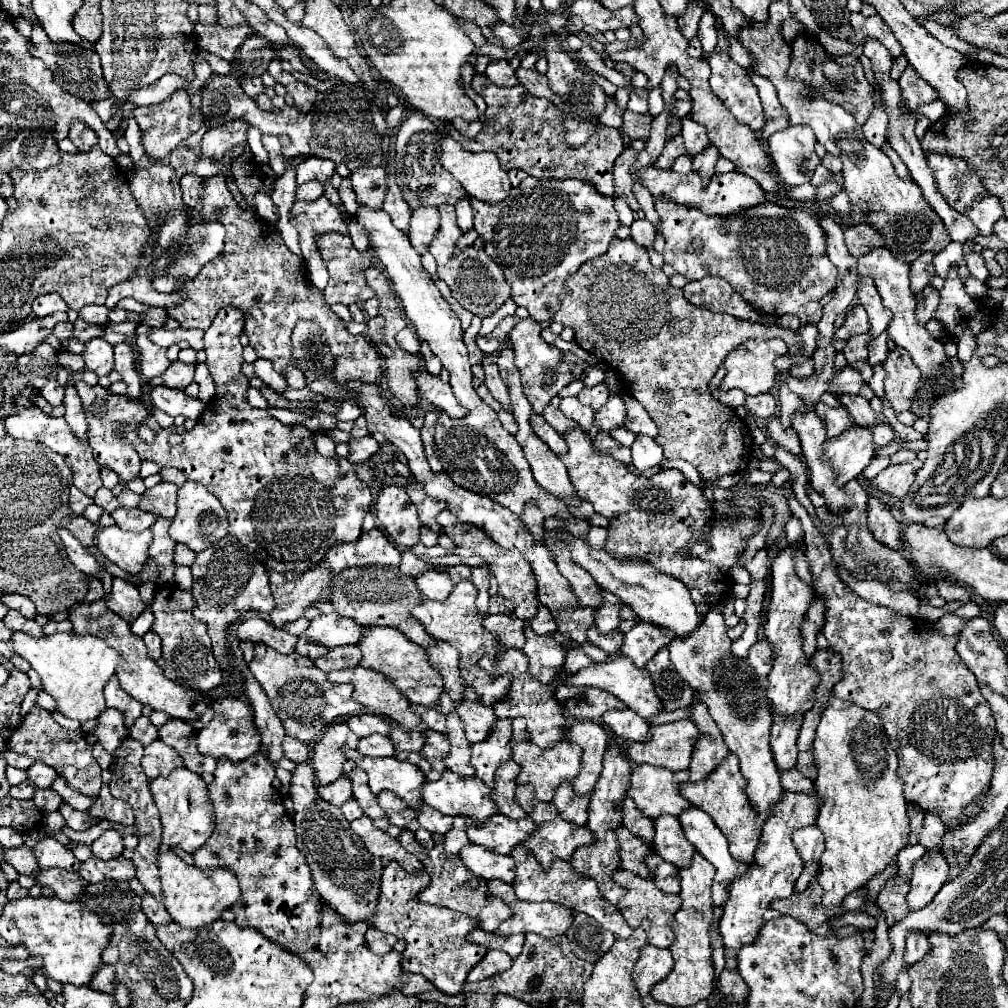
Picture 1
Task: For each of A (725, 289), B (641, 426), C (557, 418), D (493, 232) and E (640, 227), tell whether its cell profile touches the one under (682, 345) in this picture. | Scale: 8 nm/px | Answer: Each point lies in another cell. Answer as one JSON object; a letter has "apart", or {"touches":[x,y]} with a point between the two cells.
{"A":{"touches":[717,312]},"B":{"touches":[644,409]},"C":"apart","D":{"touches":[576,272]},"E":{"touches":[637,243]}}

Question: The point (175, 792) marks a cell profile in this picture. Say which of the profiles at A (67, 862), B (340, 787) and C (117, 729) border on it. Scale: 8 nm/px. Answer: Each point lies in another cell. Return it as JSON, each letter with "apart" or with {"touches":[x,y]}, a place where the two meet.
{"A":"apart","B":"apart","C":"apart"}

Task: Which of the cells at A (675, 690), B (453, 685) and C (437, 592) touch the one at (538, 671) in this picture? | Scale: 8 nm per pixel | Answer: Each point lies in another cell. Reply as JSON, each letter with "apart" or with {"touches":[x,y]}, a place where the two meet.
{"A":"apart","B":"apart","C":"apart"}

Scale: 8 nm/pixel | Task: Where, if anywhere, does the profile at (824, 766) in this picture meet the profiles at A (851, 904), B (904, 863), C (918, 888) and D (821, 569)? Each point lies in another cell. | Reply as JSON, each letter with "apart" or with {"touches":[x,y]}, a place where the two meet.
{"A":{"touches":[847,895]},"B":{"touches":[899,851]},"C":"apart","D":{"touches":[886,735]}}

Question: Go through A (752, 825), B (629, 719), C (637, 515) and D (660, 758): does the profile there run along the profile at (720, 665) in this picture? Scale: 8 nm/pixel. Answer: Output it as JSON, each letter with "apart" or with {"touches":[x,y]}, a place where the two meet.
{"A":{"touches":[745,786]},"B":"apart","C":{"touches":[712,608]},"D":"apart"}

